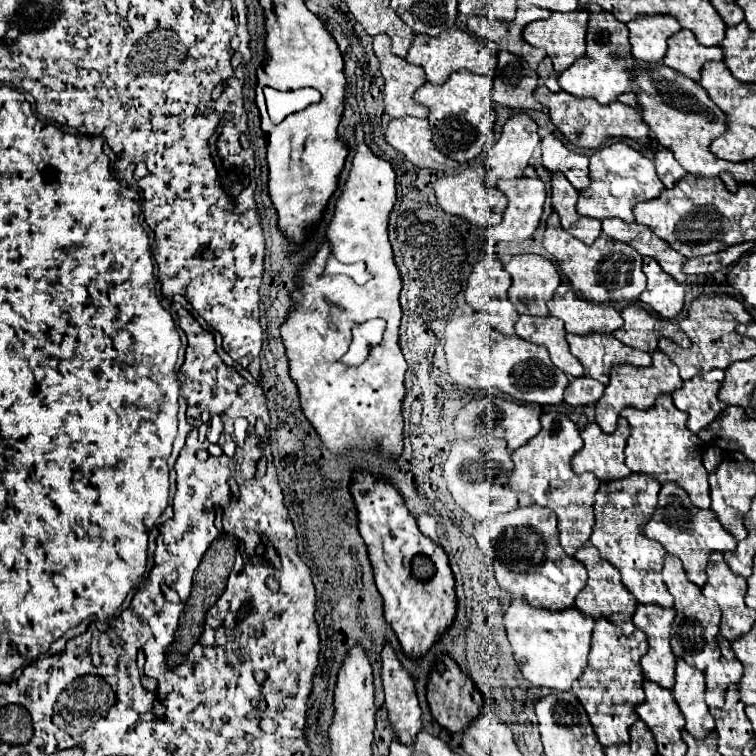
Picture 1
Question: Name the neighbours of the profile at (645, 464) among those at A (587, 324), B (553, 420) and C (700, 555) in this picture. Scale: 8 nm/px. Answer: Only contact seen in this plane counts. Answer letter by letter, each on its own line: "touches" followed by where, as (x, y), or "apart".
A: apart
B: apart
C: touches (698, 507)

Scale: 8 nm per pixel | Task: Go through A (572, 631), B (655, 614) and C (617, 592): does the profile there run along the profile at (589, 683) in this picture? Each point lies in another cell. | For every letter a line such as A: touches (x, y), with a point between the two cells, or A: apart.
A: touches (587, 657)
B: touches (646, 650)
C: touches (617, 624)

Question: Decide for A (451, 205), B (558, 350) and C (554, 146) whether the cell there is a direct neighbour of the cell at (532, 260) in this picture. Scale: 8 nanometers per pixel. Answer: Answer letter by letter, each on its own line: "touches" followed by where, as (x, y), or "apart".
A: apart
B: touches (534, 314)
C: apart

